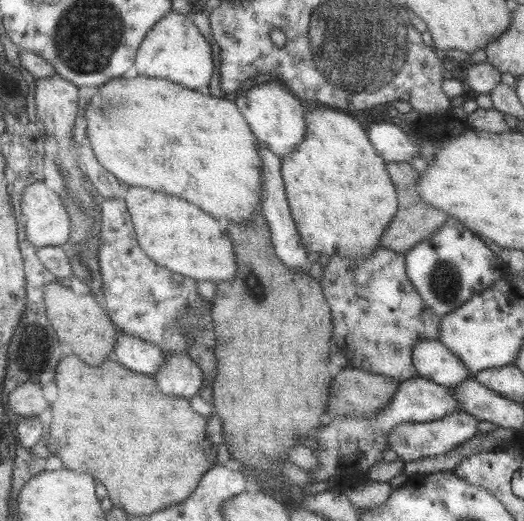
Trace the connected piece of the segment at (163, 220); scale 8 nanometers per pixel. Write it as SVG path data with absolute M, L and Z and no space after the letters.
M128 187L123 190L123 195L134 218L139 243L160 266L214 284L234 278L239 263L226 221L208 214L188 199L148 188Z

